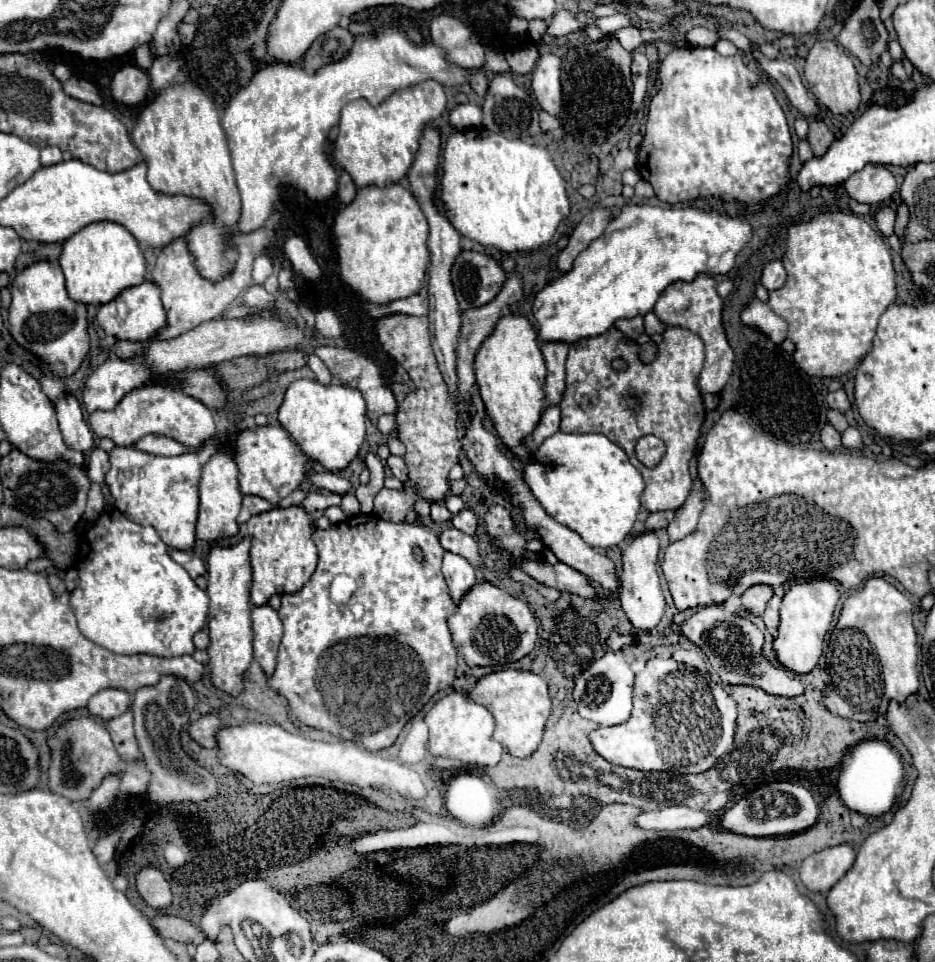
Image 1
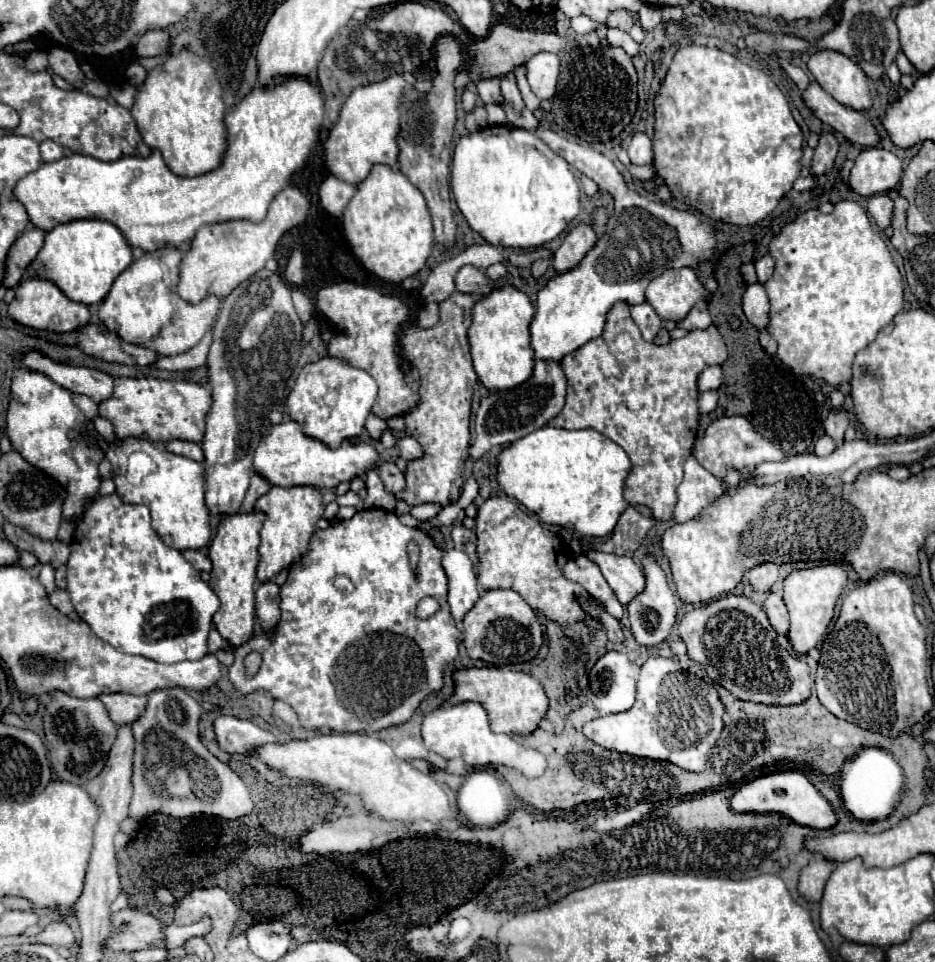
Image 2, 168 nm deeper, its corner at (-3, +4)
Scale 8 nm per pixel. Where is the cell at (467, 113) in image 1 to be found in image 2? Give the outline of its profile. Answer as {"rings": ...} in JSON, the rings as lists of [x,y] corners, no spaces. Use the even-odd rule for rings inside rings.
{"rings":[[[488,104],[486,106],[486,112],[488,112],[488,122],[490,124],[506,124],[504,110],[498,104]]]}

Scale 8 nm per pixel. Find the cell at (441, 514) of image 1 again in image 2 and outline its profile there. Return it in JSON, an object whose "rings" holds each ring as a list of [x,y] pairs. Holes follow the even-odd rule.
{"rings":[[[420,504],[420,506],[414,506],[414,508],[410,510],[410,514],[412,514],[414,518],[418,518],[418,520],[432,520],[432,518],[436,518],[442,510],[444,510],[444,506],[440,506],[440,504]]]}

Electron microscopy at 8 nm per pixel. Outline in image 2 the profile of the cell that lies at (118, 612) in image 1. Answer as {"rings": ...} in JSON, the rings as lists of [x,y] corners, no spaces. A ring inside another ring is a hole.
{"rings":[[[116,494],[98,496],[76,526],[68,560],[68,594],[78,616],[92,632],[120,652],[144,656],[156,662],[200,660],[208,654],[206,638],[212,616],[220,606],[212,588],[202,582],[200,572],[184,560],[180,550],[166,546],[150,524],[150,510],[142,504],[124,504]]]}

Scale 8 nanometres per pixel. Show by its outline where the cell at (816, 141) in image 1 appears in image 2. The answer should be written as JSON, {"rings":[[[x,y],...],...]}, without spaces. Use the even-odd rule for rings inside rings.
{"rings":[[[826,132],[820,136],[820,142],[814,150],[814,158],[812,158],[812,166],[810,166],[810,172],[814,176],[820,176],[824,172],[828,172],[834,164],[834,158],[838,154],[838,140],[834,138],[832,132]]]}

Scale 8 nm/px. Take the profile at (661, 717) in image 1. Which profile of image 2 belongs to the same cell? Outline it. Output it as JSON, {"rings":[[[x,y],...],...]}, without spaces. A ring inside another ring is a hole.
{"rings":[[[652,656],[642,664],[634,706],[628,712],[590,720],[584,726],[584,734],[614,752],[666,760],[684,770],[702,772],[724,730],[722,716],[726,706],[712,684],[698,682],[680,668],[676,658]]]}

